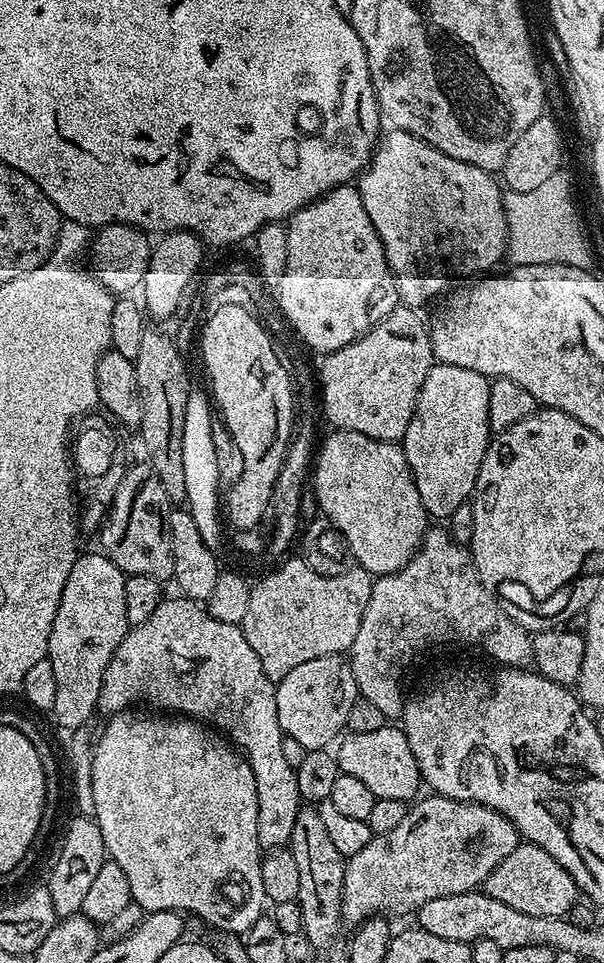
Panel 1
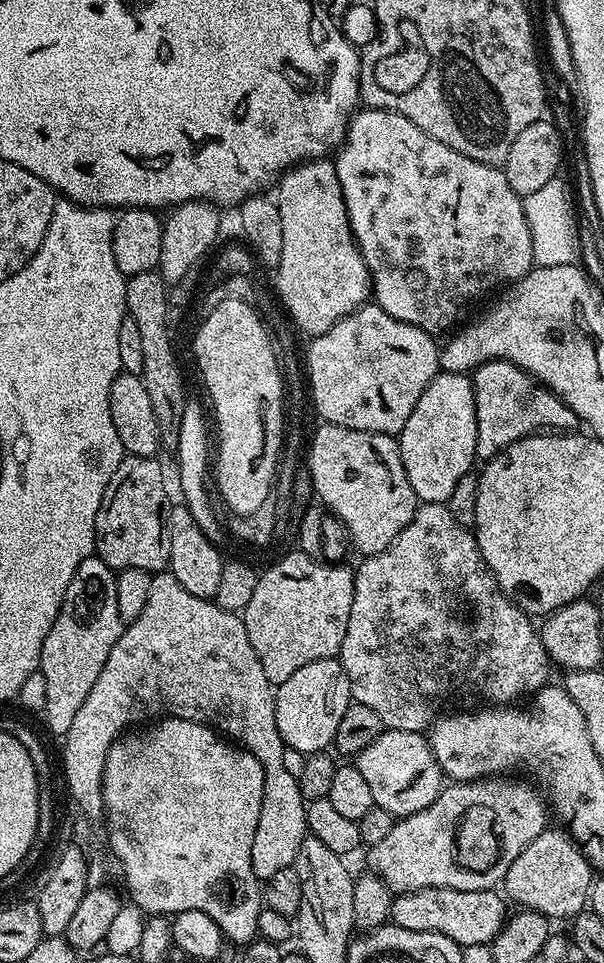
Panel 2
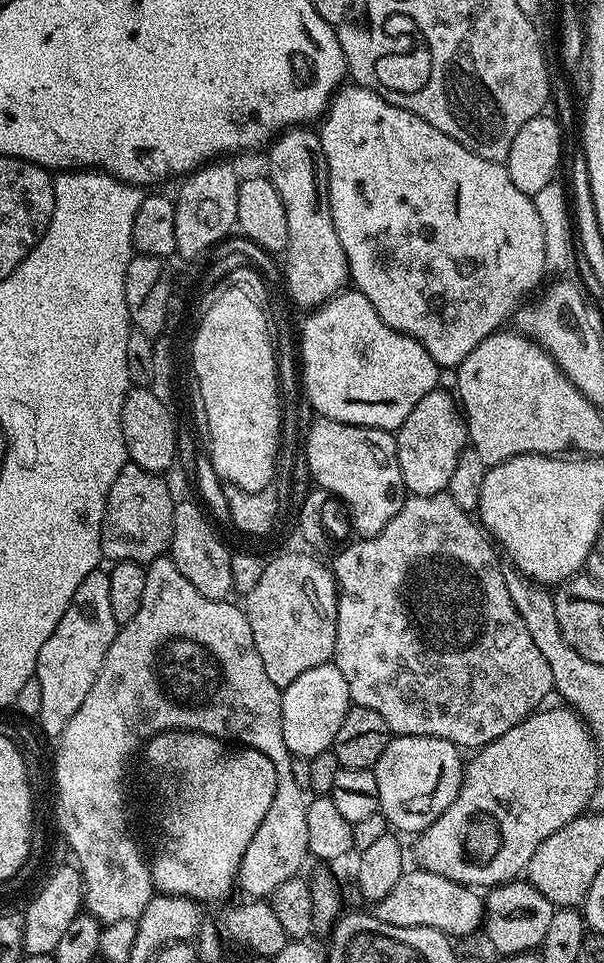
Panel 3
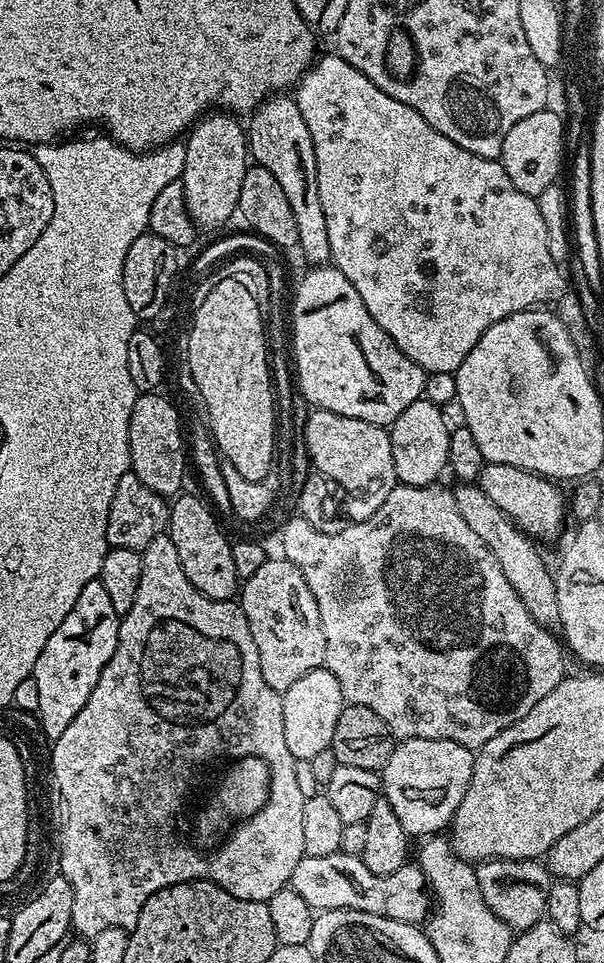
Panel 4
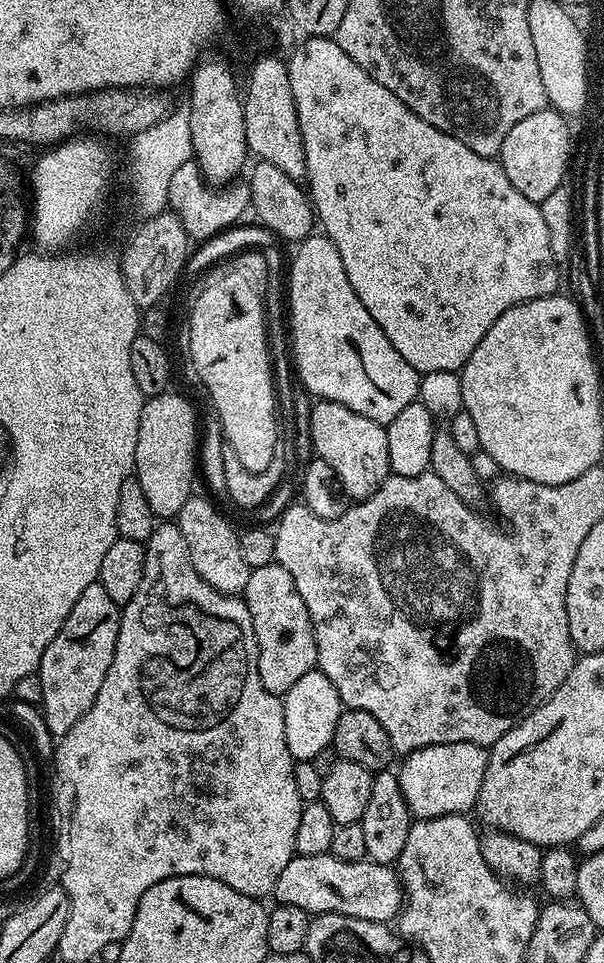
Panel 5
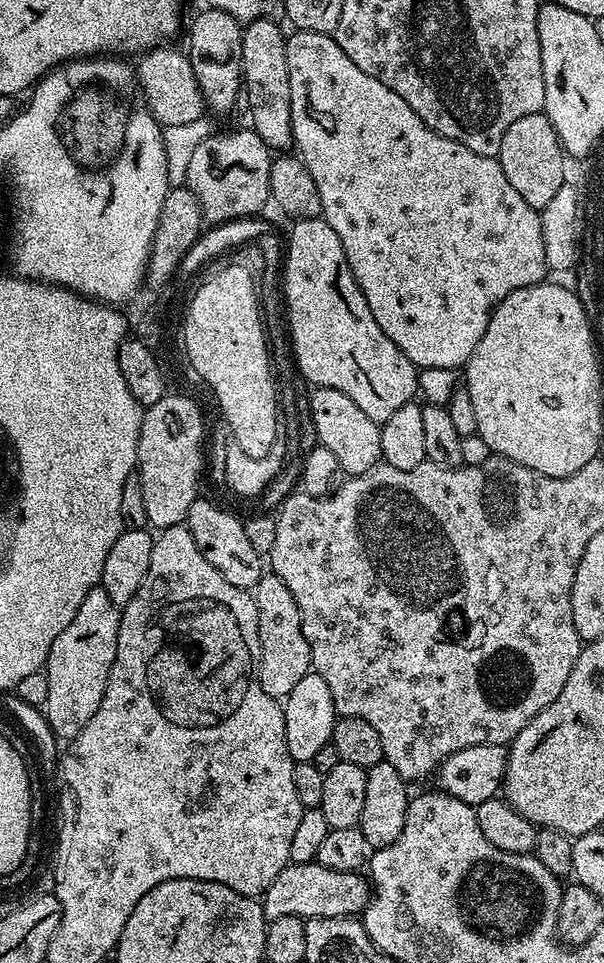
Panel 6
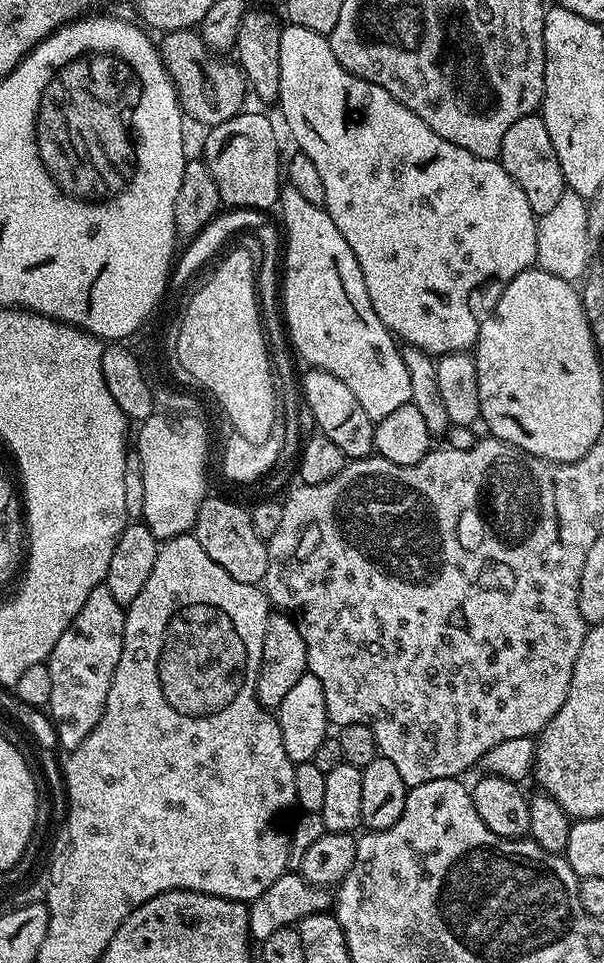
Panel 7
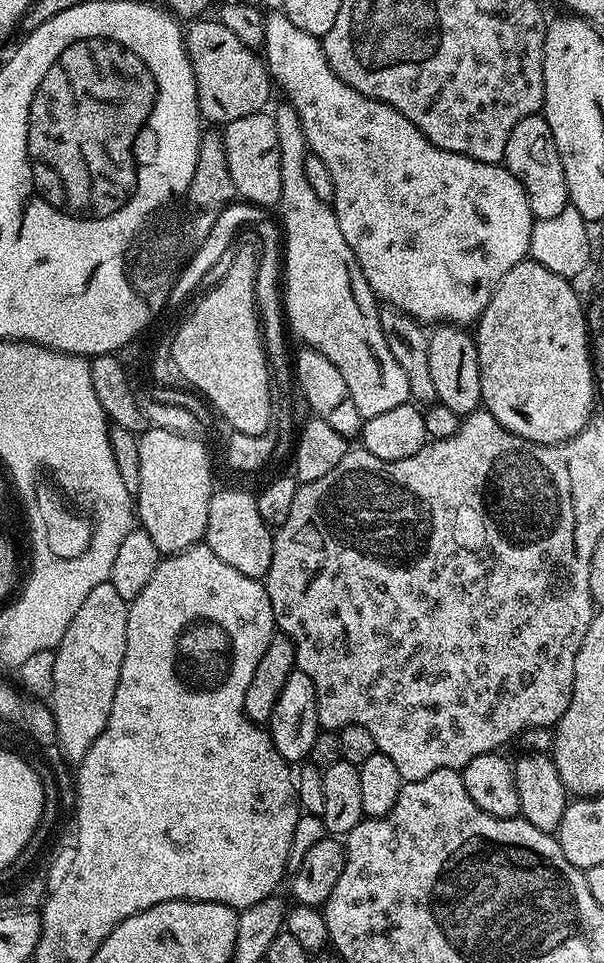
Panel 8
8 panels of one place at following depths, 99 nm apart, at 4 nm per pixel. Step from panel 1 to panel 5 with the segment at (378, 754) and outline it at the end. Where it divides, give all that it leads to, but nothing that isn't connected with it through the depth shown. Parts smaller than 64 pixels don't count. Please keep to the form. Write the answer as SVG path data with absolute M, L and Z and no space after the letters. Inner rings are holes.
M450 742L438 746L426 746L403 757L404 765L398 768L402 798L406 802L408 811L416 820L433 820L439 816L459 816L468 814L477 807L482 790L482 778L486 774L488 748L471 744L470 742Z

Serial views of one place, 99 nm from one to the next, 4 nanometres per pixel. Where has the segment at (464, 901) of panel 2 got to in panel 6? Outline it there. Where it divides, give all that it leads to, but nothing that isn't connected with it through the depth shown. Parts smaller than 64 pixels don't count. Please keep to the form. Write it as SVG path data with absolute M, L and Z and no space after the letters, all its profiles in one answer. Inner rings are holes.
M315 862L310 864L289 863L270 882L264 891L262 903L266 919L286 918L286 914L305 918L334 918L347 916L356 918L363 913L370 899L370 881L367 875L346 870L330 870Z

